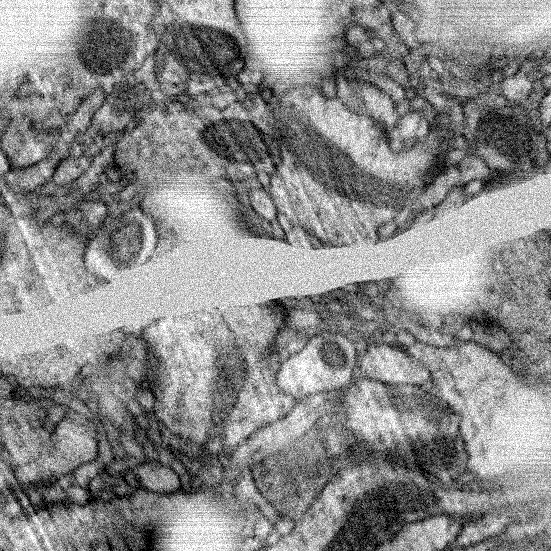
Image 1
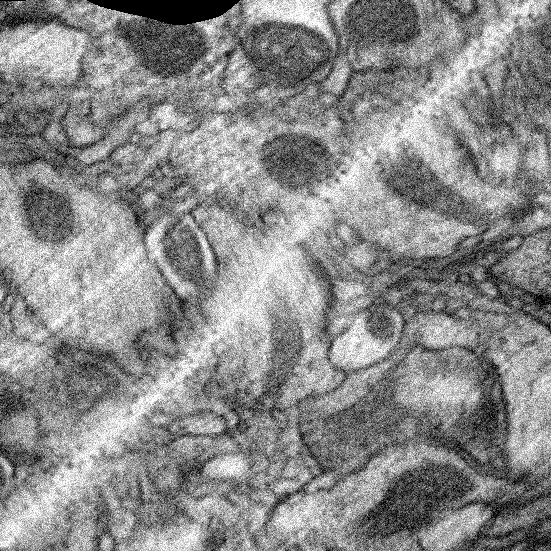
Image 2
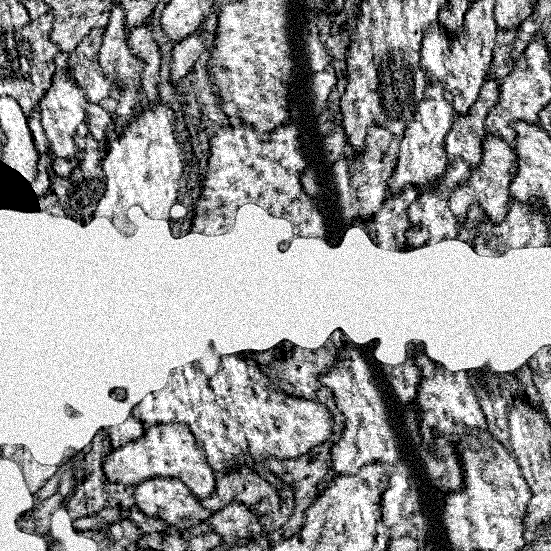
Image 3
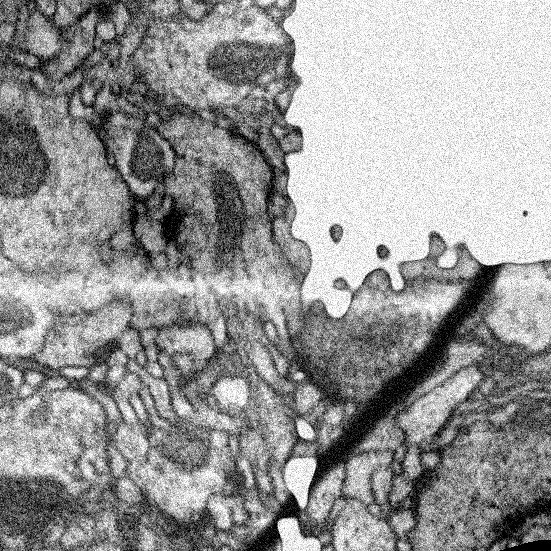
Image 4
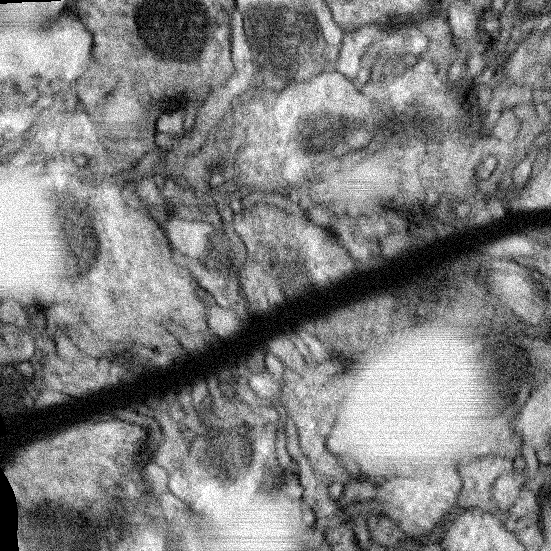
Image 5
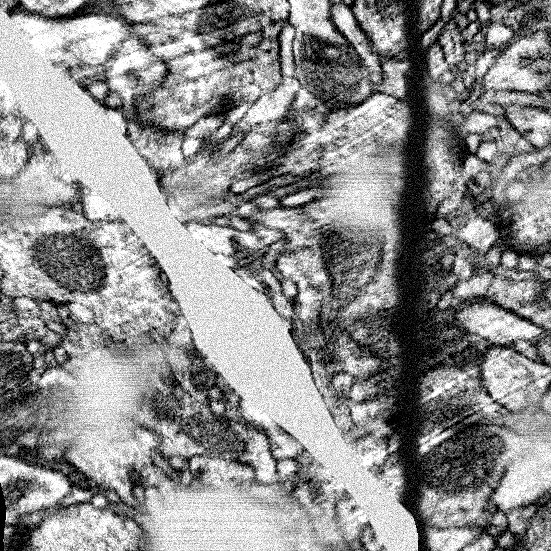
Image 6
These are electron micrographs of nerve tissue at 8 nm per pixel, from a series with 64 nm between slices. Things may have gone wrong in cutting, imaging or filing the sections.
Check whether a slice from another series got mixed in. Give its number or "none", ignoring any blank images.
3

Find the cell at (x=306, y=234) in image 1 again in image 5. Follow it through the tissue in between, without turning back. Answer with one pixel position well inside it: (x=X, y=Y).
(x=375, y=227)

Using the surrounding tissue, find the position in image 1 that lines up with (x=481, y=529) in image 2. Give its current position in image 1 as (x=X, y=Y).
(x=450, y=540)

